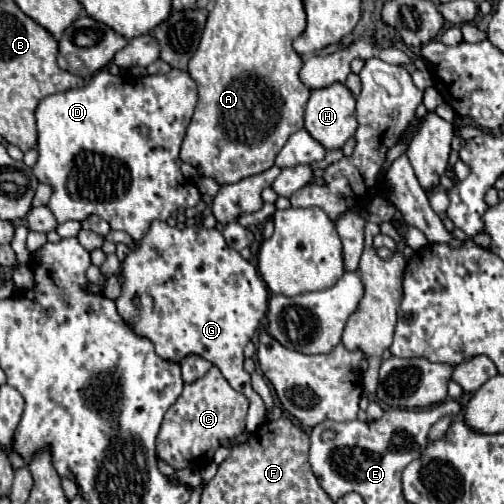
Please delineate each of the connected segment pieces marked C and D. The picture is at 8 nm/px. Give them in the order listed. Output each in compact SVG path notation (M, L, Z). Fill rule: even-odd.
M212 367L202 379L186 383L178 401L164 415L156 439L158 459L170 463L174 469L200 469L204 463L212 463L222 441L228 441L246 429L246 413L248 399L228 385L218 367Z
M102 69L102 71L94 73L92 79L84 87L70 89L70 91L56 93L56 95L50 95L50 97L42 99L42 103L36 109L38 161L32 167L32 171L34 171L34 175L36 175L36 179L40 183L46 183L46 185L52 187L52 197L48 201L48 209L54 213L54 217L58 219L58 223L66 223L70 219L84 221L90 215L98 215L98 217L106 219L112 229L126 231L138 243L138 239L142 239L142 235L146 235L146 227L150 227L152 221L166 221L170 217L170 213L176 211L176 209L180 209L180 207L196 207L202 201L202 193L180 171L180 165L182 165L182 161L180 161L180 145L182 145L186 127L188 127L188 123L192 119L196 101L198 101L196 83L192 81L192 77L188 73L178 71L178 69L172 69L168 75L146 75L146 77L140 77L140 79L128 79L128 77L112 75L110 71Z

